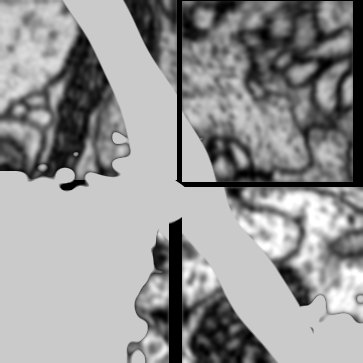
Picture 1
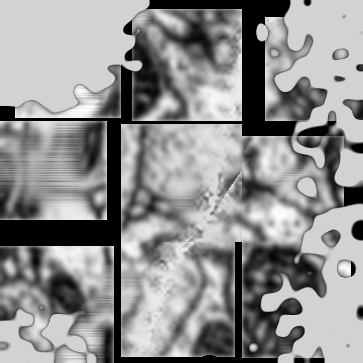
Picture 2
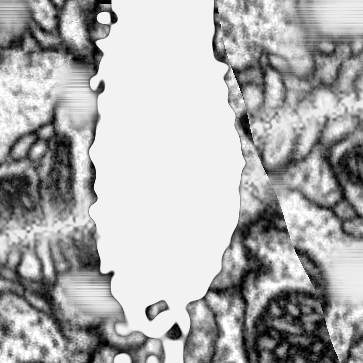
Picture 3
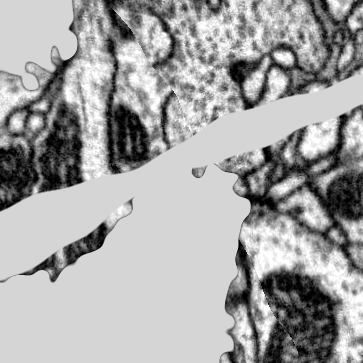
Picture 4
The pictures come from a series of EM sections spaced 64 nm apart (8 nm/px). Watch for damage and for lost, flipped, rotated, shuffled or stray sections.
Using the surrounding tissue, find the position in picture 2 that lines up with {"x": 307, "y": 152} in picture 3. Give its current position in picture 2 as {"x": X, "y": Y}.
{"x": 298, "y": 169}

